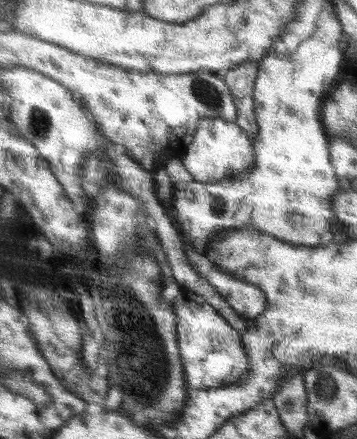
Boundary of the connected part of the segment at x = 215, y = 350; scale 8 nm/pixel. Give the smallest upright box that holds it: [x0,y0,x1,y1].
[172,288,249,390]

